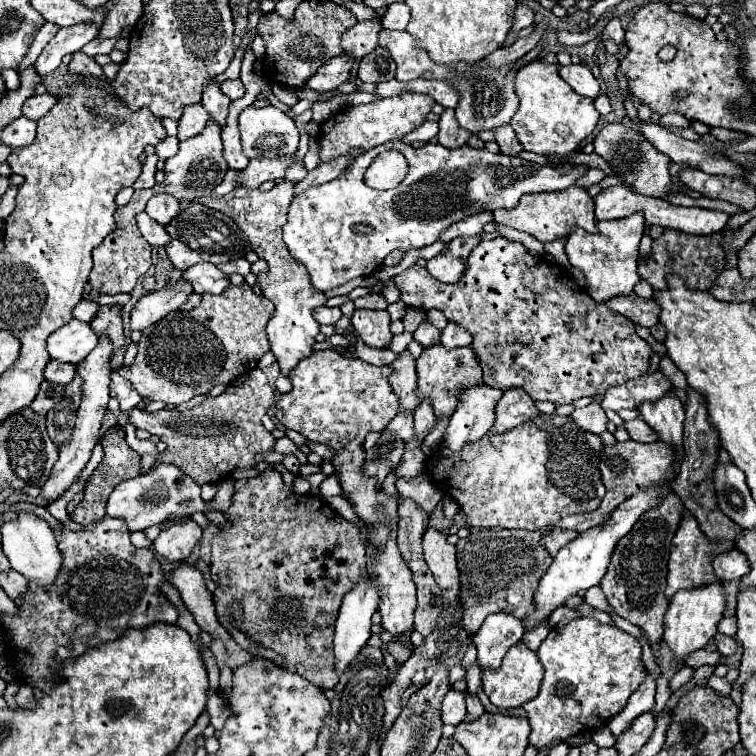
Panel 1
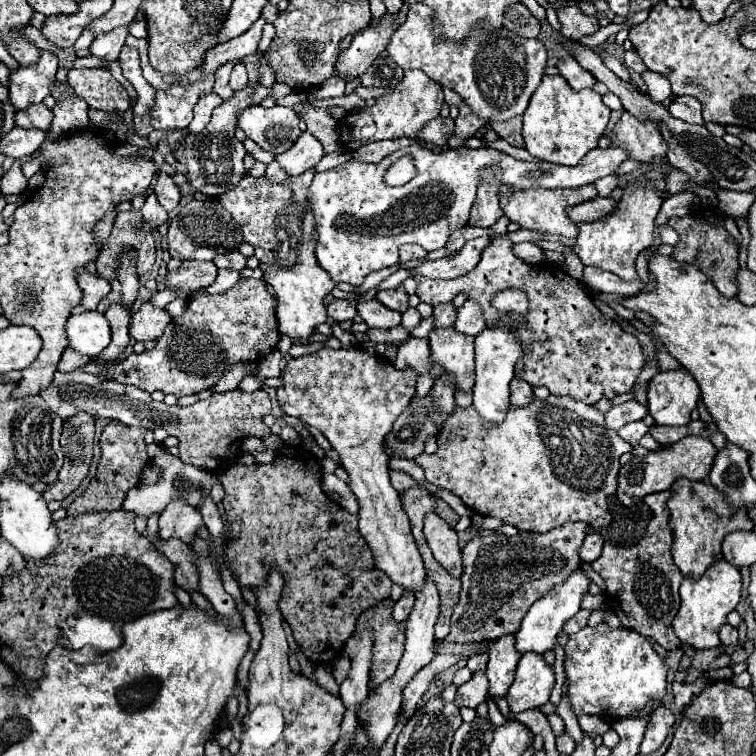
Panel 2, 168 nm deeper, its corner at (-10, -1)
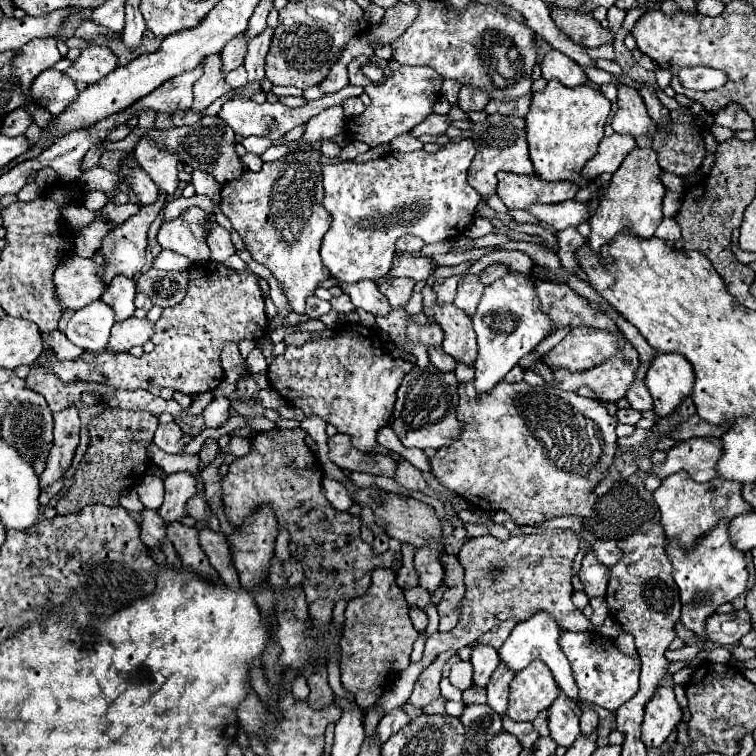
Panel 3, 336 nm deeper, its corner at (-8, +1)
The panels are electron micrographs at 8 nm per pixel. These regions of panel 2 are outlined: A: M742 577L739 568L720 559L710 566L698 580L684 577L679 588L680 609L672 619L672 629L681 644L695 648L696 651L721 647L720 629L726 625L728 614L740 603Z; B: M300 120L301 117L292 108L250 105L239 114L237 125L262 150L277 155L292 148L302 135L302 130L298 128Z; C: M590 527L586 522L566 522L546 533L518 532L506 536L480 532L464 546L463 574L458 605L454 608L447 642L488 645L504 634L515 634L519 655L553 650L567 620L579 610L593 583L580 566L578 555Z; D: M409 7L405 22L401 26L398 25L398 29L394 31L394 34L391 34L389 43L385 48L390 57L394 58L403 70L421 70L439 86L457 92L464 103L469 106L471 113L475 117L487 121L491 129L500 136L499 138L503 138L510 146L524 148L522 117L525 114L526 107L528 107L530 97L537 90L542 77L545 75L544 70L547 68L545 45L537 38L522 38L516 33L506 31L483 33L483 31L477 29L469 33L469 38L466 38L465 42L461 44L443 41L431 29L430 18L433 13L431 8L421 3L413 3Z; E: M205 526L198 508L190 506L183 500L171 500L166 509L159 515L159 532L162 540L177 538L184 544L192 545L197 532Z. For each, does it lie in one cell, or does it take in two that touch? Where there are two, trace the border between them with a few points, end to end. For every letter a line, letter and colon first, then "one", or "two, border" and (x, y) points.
A: one
B: one
C: two, border (579, 565), (562, 581), (544, 593), (527, 610), (515, 633)
D: two, border (521, 117), (514, 116), (501, 121), (491, 120), (488, 123)
E: one

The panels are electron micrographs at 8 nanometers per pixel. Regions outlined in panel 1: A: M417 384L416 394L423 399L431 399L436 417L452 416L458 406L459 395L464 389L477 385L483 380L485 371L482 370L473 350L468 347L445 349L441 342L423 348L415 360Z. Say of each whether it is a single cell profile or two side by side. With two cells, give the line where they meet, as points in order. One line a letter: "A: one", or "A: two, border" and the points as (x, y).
A: one

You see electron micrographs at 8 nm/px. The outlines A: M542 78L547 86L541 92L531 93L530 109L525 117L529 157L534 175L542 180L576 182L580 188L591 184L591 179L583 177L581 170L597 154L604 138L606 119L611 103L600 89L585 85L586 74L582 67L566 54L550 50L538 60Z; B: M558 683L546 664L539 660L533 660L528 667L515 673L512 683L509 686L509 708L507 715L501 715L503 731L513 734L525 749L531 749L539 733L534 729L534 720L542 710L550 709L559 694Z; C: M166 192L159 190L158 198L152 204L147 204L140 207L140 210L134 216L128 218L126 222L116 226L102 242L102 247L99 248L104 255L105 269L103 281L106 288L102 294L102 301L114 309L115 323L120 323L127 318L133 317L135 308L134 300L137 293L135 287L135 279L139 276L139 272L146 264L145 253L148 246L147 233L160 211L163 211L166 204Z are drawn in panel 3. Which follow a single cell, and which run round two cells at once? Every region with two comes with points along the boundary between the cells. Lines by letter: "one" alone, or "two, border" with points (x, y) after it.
A: two, border (547, 82), (550, 79), (557, 79), (569, 87), (581, 83), (584, 84)
B: two, border (507, 714), (513, 721), (531, 722)
C: two, border (135, 278), (119, 274), (106, 285)

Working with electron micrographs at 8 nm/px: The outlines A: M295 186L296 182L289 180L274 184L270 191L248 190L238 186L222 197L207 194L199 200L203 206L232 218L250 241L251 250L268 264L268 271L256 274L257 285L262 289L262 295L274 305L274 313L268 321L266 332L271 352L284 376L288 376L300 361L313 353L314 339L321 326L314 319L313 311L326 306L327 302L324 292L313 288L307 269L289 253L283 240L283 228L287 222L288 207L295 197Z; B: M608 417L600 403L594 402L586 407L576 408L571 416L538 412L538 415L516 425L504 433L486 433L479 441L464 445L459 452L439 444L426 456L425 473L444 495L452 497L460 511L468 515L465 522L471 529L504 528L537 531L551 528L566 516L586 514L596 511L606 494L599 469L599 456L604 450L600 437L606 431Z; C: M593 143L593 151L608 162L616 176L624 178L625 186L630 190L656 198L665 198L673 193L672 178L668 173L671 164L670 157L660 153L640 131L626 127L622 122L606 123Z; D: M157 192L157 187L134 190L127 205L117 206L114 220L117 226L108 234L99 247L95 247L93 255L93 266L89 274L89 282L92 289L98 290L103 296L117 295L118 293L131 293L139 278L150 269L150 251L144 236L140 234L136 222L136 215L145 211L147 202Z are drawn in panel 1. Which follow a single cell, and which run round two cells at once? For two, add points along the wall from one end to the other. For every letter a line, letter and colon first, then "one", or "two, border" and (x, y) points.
A: one
B: two, border (571, 416), (580, 427), (599, 436)
C: one
D: one

